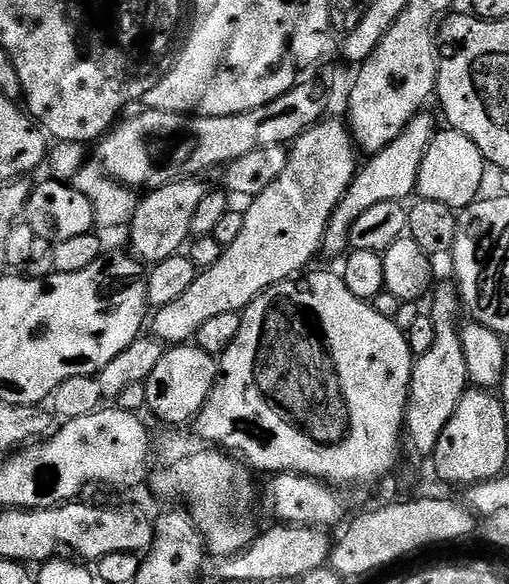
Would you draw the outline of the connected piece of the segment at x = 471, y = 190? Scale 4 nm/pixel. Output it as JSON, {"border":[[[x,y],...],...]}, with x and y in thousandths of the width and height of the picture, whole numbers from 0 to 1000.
{"border":[[[894,223],[859,224],[833,272],[817,329],[845,346],[868,346],[892,360],[917,360],[937,348],[951,318],[955,276],[947,257],[916,229]]]}

